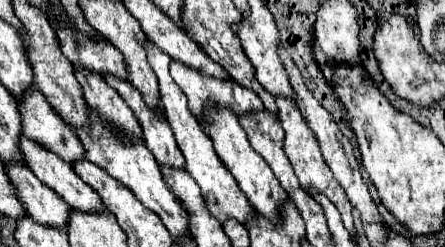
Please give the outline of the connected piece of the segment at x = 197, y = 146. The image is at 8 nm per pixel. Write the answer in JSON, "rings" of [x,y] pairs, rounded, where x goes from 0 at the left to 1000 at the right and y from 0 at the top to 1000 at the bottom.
{"rings":[[[337,158],[328,166],[328,231],[337,271],[346,279],[351,312],[355,312],[355,360],[360,360],[360,393],[364,393],[364,433],[369,433],[369,466],[396,547],[396,579],[413,628],[413,684],[431,709],[431,725],[449,749],[454,765],[454,798],[463,814],[463,838],[472,846],[472,862],[490,887],[490,895],[508,895],[508,887],[530,887],[539,903],[562,895],[562,879],[571,870],[571,846],[562,830],[562,814],[553,806],[548,773],[535,757],[530,725],[521,717],[521,700],[512,684],[503,684],[499,652],[490,644],[476,571],[463,555],[463,538],[454,530],[454,514],[445,506],[440,474],[427,457],[422,441],[422,401],[409,377],[409,360],[400,360],[400,344],[391,344],[391,320],[382,312],[378,263],[382,263],[382,231],[373,215],[364,215]]]}

